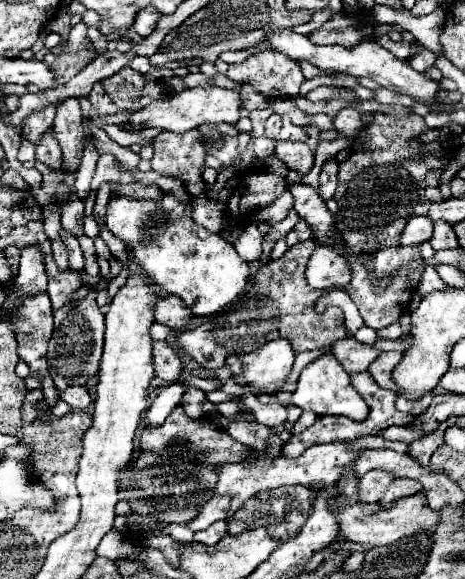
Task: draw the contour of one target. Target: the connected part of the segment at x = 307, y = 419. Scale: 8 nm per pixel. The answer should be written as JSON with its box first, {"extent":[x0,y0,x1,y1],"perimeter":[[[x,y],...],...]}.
{"extent":[292,413,316,433],"perimeter":[[[302,413],[302,417],[294,423],[292,427],[292,433],[302,433],[304,429],[308,429],[312,423],[316,421],[316,415],[314,413]]]}

